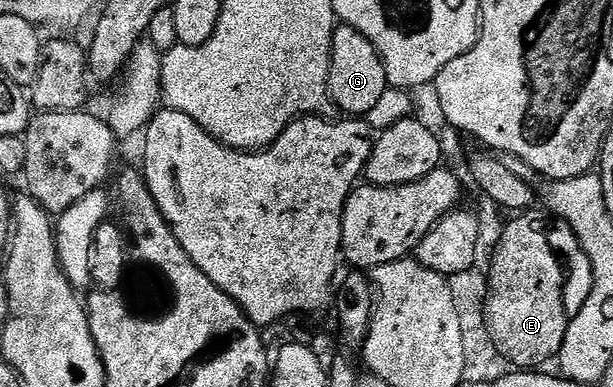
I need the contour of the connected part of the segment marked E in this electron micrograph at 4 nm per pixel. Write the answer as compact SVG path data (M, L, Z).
M519 214L503 228L499 245L491 252L489 286L485 302L485 322L497 350L507 359L508 365L519 370L535 370L546 360L554 361L565 342L569 311L563 301L563 268L547 241L547 236L530 220L530 215Z

